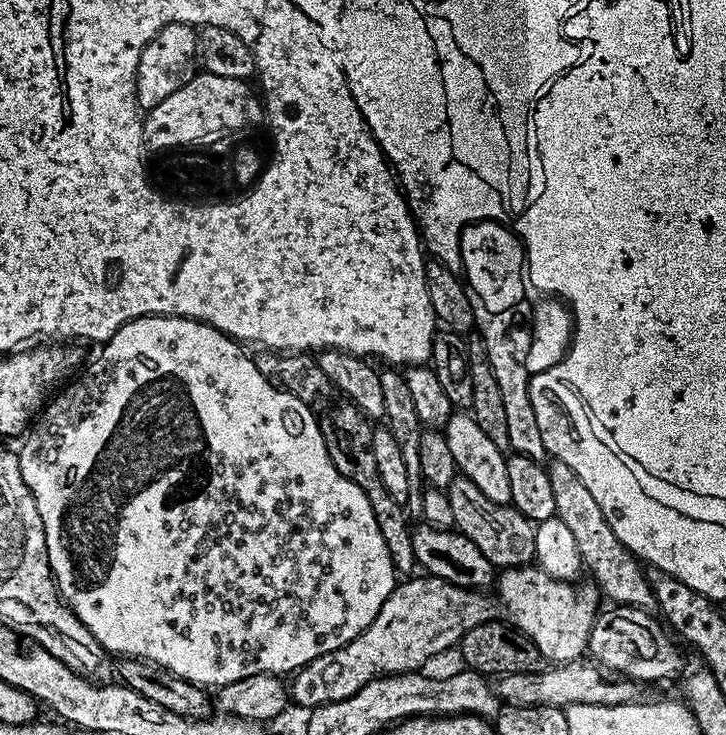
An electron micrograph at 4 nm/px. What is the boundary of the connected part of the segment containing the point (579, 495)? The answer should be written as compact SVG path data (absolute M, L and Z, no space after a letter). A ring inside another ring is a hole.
M555 458L549 459L546 464L550 487L554 494L554 510L556 517L561 519L578 546L578 554L586 572L589 572L591 581L596 584L605 597L608 596L616 606L630 608L644 608L646 611L655 613L657 603L655 594L652 592L642 564L632 551L622 543L618 534L610 530L610 522L606 522L606 514L598 507L598 501L586 490L582 478L566 466L566 462ZM641 567L641 568L640 568Z

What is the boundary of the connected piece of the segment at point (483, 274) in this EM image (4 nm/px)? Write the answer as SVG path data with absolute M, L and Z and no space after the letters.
M483 220L468 224L460 233L460 255L466 259L468 272L476 290L482 294L490 310L504 310L518 300L520 284L520 248L512 236L506 234L507 225L499 221Z

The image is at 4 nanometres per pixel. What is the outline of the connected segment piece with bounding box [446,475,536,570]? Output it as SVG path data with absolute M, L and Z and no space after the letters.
M457 475L446 491L450 507L454 509L456 528L463 536L470 538L470 542L474 542L474 546L478 546L482 554L486 554L493 569L507 570L533 563L536 532L533 521L526 519L514 507L490 502L490 498L486 498L486 494L482 494L482 490L478 490L478 486L474 486L474 482L470 482L465 476Z

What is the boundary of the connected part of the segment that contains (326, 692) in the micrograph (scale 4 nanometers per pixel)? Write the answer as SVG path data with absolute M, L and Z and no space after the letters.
M419 575L401 579L397 583L386 602L382 602L382 610L378 610L374 622L370 622L370 626L365 632L358 634L358 638L330 654L314 658L304 668L299 669L290 680L291 699L295 703L297 700L306 708L305 710L313 710L322 704L341 702L344 698L350 698L368 682L385 674L415 673L422 668L426 658L431 658L447 648L457 647L460 639L470 630L493 619L492 600L483 591L459 588L456 584L446 582L437 576Z

